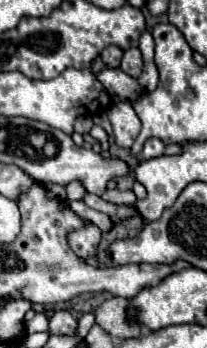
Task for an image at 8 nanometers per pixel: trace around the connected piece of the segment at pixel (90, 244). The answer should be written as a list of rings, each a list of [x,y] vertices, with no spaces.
[[[86,223],[86,225],[78,227],[76,231],[68,233],[68,245],[72,247],[72,251],[78,257],[88,257],[88,255],[94,255],[100,235],[102,235],[102,231],[96,225]]]

